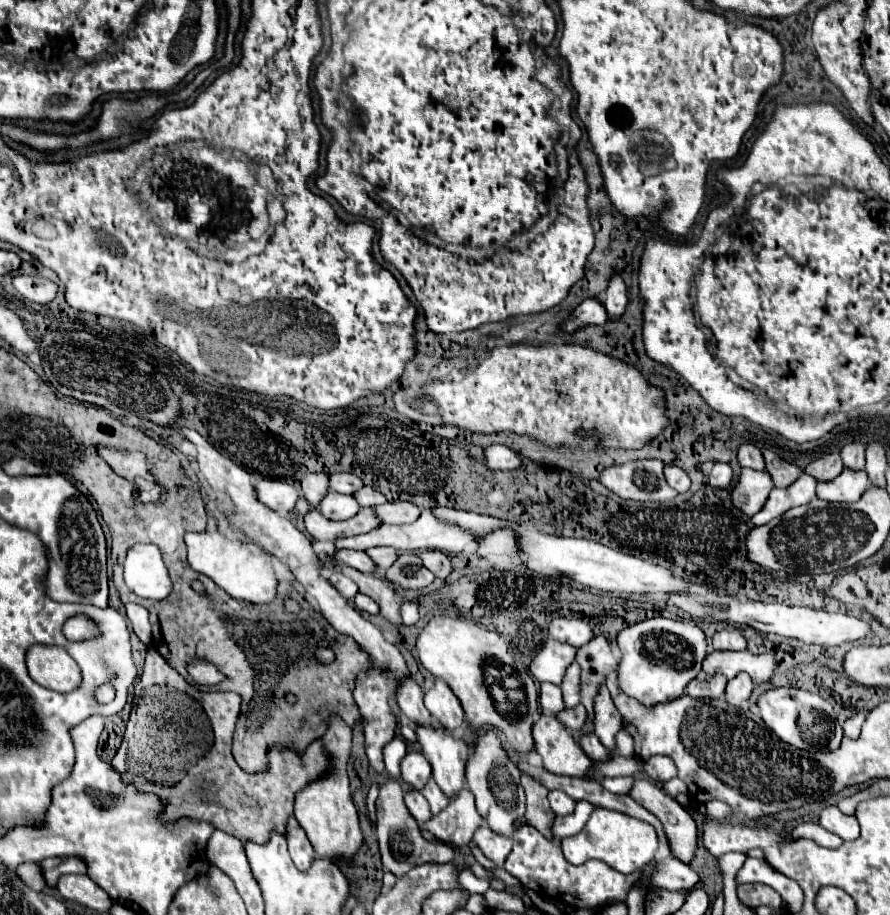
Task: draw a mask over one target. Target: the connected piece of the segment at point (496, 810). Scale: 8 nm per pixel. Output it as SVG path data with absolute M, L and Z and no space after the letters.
M492 730L478 736L474 756L468 760L466 766L466 784L476 796L476 808L486 826L496 834L510 838L514 834L514 824L524 816L524 790L520 784L518 768L508 758L506 750L500 746L500 740Z

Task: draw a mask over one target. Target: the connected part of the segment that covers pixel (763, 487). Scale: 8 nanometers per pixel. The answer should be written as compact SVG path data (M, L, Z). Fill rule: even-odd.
M742 468L740 480L732 490L734 506L740 508L746 516L754 516L764 506L772 488L774 482L770 482L770 474L766 474L766 470L758 472L758 470Z

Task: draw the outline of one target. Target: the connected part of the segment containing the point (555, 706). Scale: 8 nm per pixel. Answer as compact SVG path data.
M540 684L540 706L548 712L560 712L564 708L562 692L554 684Z

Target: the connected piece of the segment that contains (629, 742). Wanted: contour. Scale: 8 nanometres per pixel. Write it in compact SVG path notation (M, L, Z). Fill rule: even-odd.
M620 730L616 734L616 752L612 752L612 754L620 754L626 758L634 756L634 738L628 730Z

